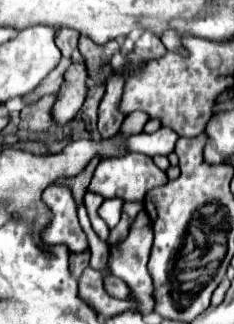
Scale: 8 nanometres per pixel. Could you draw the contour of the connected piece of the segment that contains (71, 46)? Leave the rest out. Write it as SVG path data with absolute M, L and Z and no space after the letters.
M60 29L60 33L56 35L56 45L60 47L62 57L74 59L78 55L78 37L80 33L76 29Z

